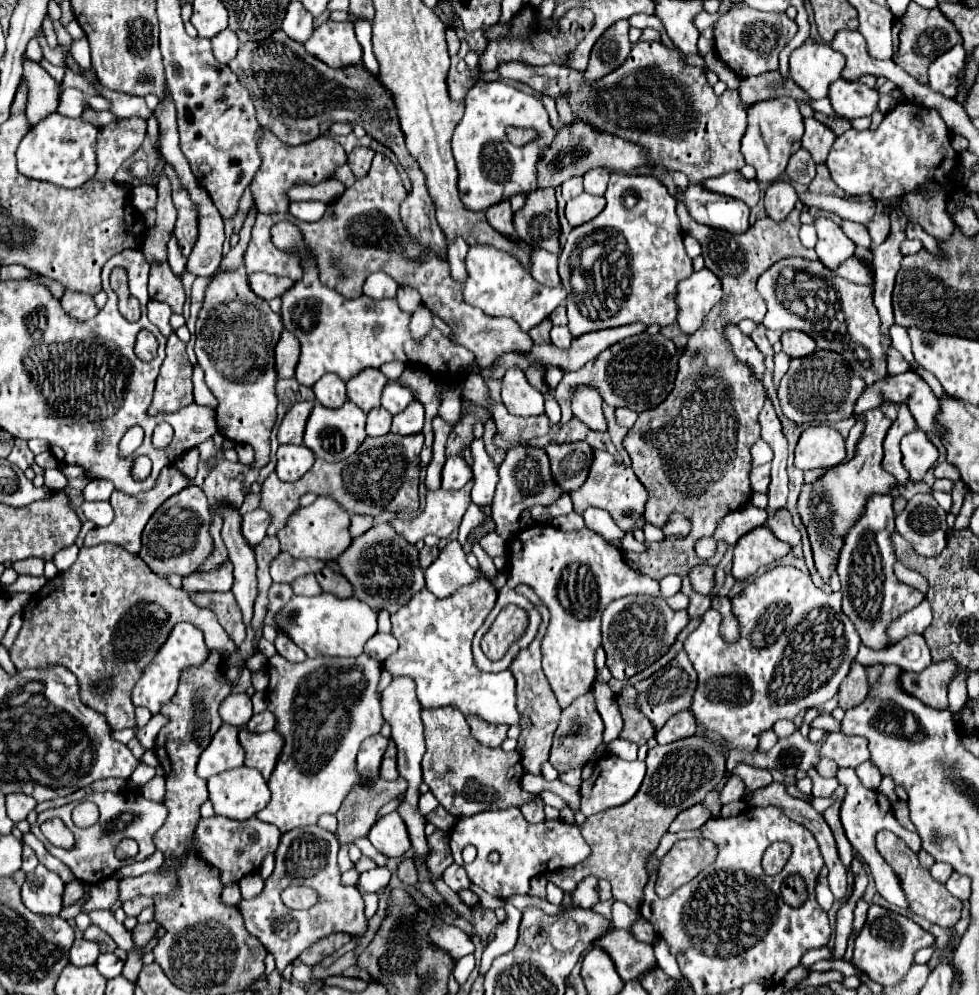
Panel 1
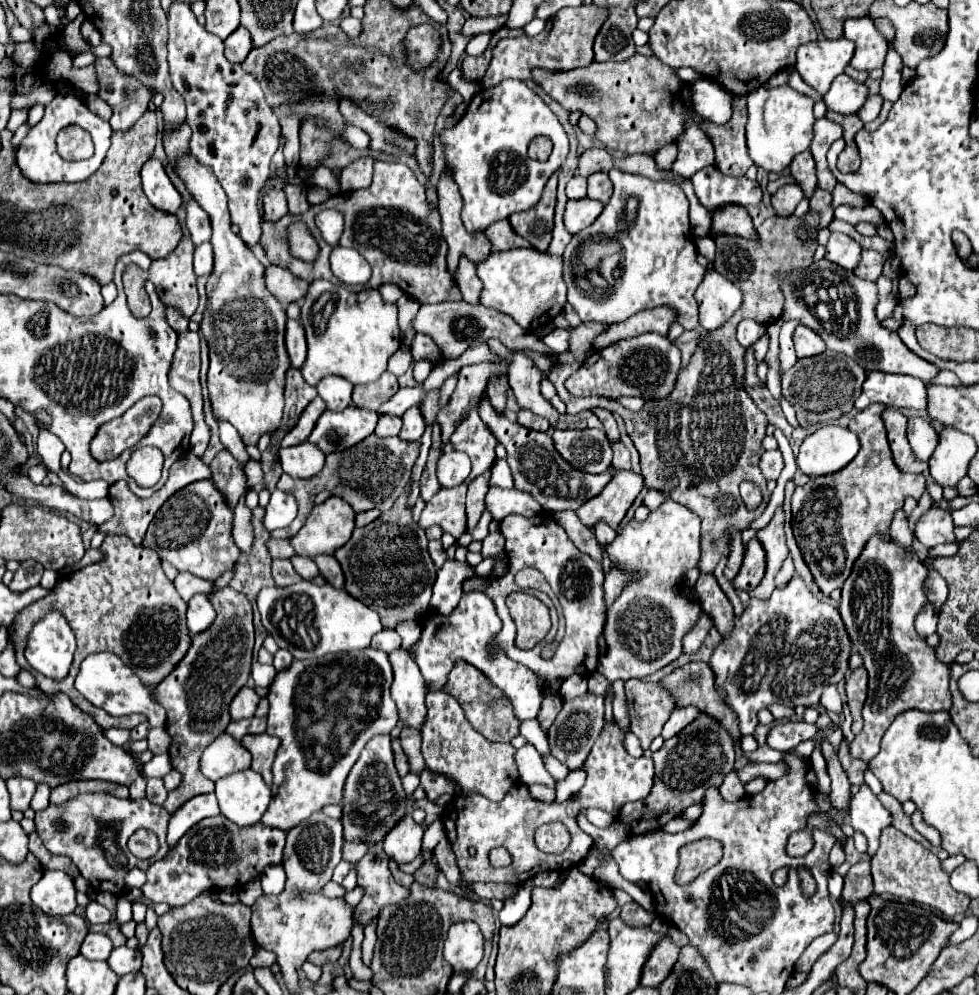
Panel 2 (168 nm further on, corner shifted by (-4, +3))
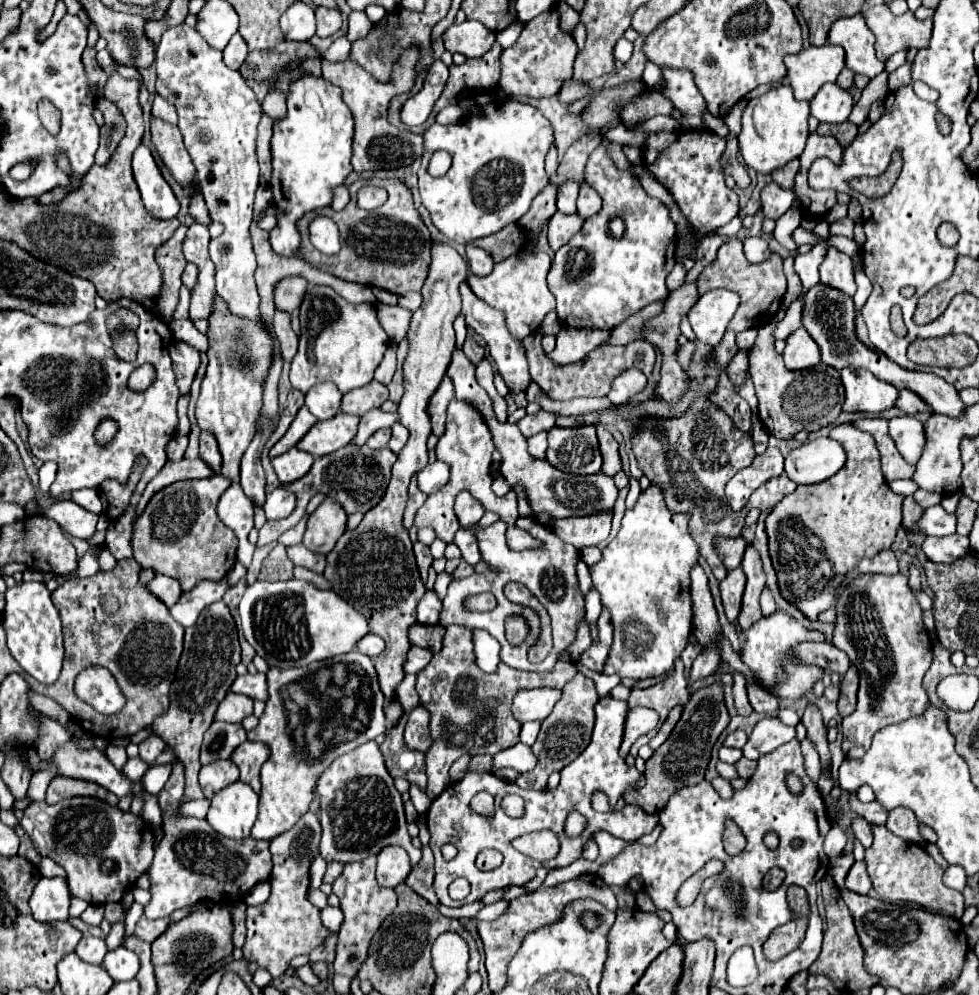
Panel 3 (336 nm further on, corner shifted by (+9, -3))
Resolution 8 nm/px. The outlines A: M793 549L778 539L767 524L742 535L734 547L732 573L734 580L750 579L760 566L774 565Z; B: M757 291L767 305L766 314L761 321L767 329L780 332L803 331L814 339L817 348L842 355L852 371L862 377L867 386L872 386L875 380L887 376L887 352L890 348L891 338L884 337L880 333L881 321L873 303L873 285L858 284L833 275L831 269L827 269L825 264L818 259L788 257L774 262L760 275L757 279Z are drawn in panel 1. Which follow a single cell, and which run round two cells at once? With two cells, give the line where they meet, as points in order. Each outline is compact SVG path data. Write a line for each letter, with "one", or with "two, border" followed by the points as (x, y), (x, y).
A: one
B: one

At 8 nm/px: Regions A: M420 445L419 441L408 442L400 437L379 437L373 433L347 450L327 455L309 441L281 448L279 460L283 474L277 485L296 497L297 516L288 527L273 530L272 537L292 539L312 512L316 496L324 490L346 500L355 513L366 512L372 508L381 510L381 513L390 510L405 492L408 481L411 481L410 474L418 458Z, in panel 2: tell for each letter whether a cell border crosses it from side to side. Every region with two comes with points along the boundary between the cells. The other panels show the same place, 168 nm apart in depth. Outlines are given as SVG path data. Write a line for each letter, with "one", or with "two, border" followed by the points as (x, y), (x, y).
A: two, border (326, 455), (321, 468), (309, 477), (298, 478), (285, 472), (283, 473)

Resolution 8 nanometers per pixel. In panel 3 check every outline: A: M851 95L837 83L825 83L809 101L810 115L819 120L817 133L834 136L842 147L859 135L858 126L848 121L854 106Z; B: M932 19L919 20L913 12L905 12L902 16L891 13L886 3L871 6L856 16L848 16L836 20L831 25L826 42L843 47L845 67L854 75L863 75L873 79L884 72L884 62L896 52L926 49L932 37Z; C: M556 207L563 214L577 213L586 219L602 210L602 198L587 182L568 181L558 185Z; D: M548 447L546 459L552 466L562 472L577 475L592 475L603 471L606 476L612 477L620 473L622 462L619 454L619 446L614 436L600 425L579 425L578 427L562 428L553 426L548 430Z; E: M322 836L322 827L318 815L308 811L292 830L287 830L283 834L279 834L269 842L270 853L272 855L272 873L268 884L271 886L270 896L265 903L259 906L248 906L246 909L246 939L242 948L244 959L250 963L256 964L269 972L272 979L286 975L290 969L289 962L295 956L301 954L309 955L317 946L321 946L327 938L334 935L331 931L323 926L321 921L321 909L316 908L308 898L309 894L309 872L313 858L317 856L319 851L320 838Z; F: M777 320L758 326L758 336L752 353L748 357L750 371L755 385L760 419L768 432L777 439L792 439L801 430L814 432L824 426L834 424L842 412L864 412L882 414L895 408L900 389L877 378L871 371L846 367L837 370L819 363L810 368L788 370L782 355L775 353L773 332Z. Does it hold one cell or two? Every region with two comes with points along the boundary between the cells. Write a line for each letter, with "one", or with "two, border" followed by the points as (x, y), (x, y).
A: two, border (847, 121), (833, 123), (819, 123)
B: two, border (860, 13), (875, 38), (873, 44), (875, 54), (883, 62)
C: two, border (580, 183), (575, 200), (576, 212)
D: two, border (596, 425), (595, 434), (602, 470)
E: one
F: two, border (840, 371), (840, 381), (844, 389), (842, 410)

